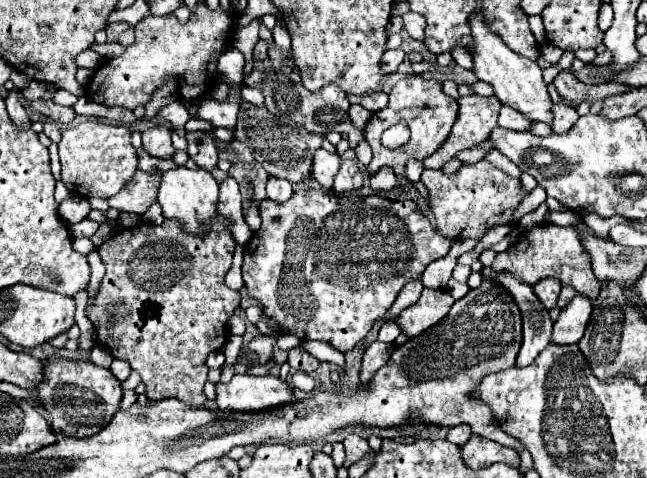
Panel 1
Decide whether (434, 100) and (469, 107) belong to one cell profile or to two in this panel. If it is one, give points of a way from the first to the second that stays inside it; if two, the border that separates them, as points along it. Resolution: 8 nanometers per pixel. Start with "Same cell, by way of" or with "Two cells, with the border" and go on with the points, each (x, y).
Two cells, with the border (423, 161), (426, 157), (433, 155), (438, 149), (441, 149), (442, 145), (448, 140), (452, 127), (456, 124), (456, 119), (458, 118), (458, 101)

